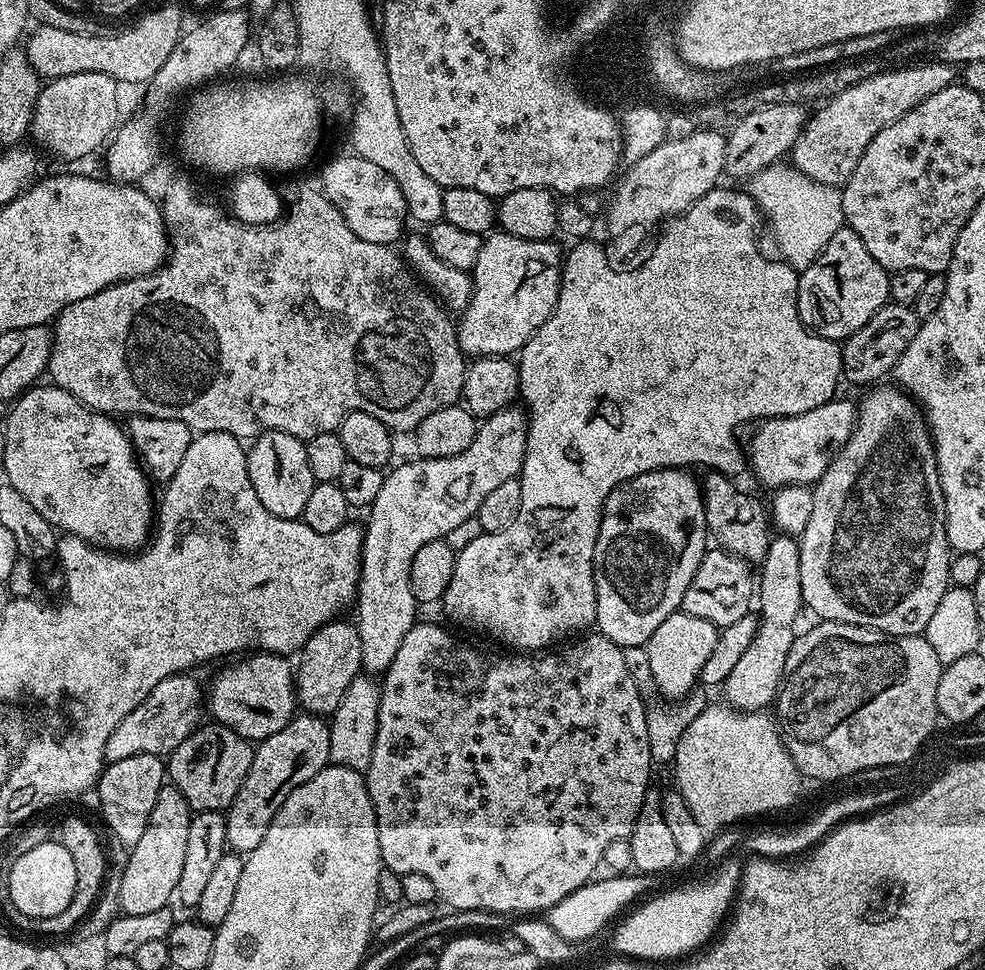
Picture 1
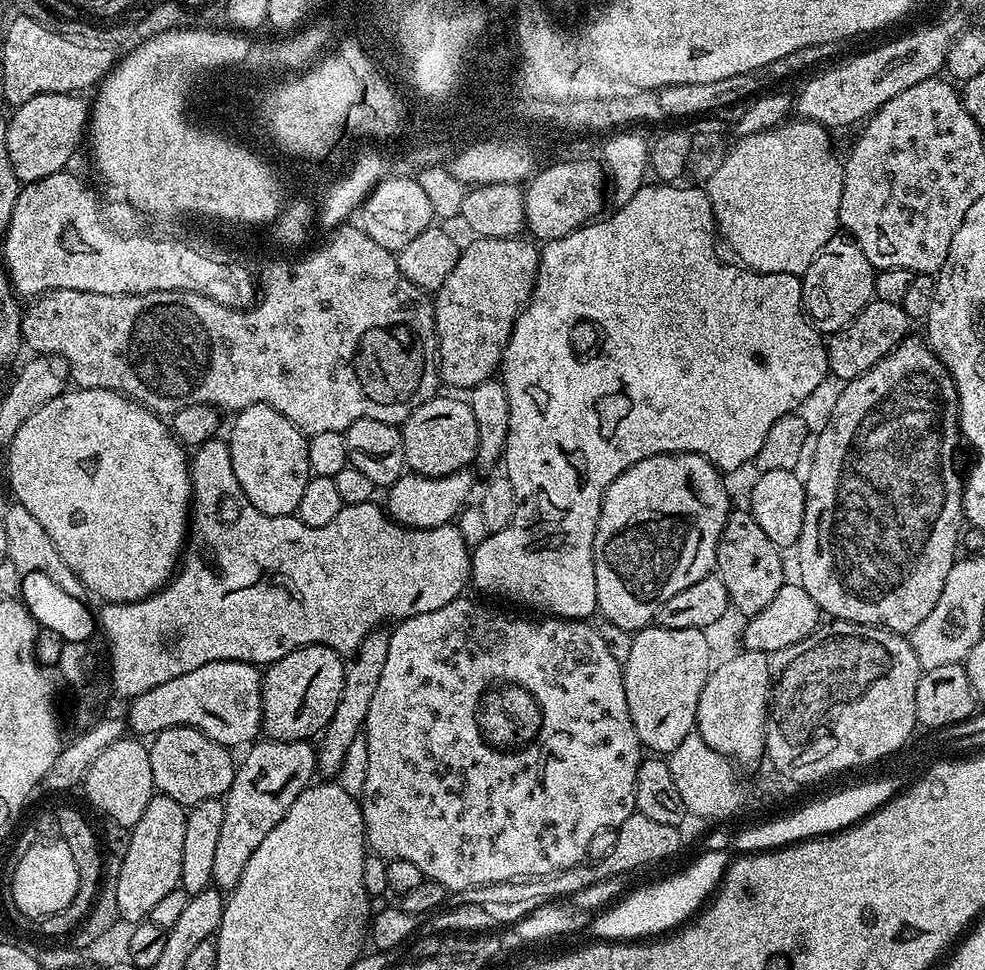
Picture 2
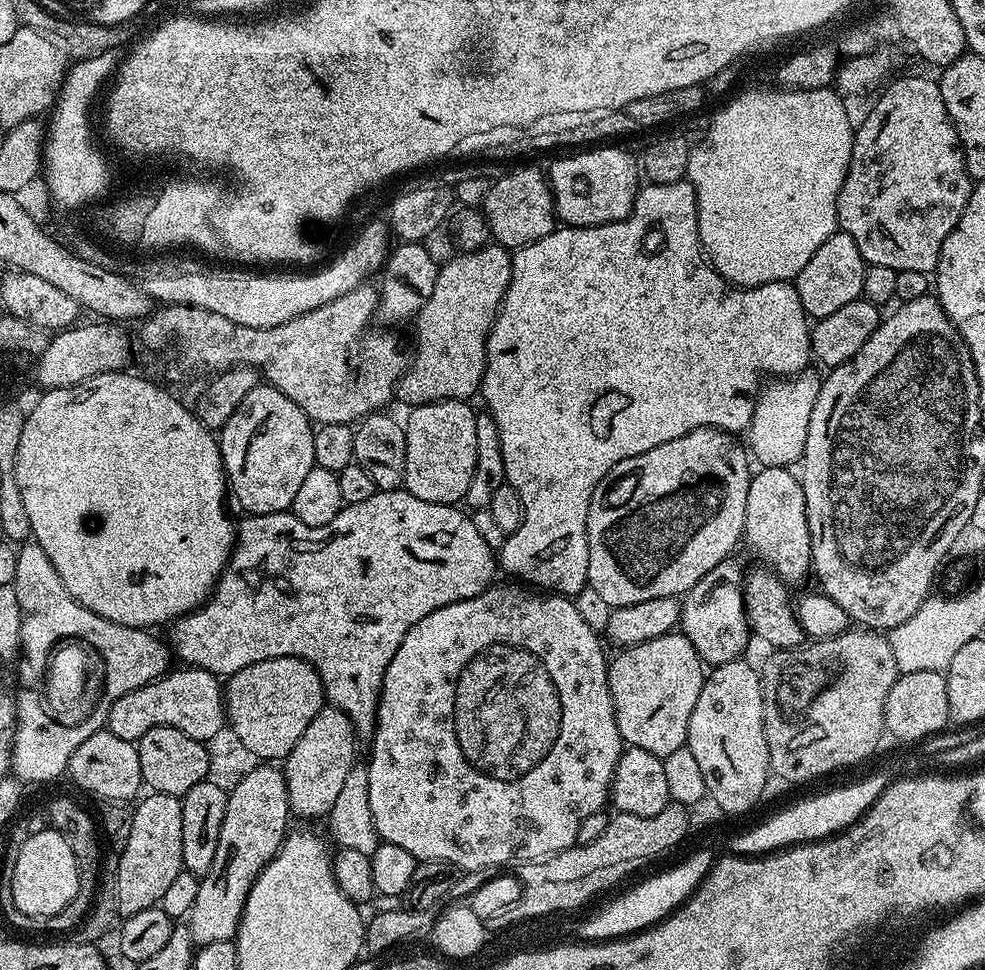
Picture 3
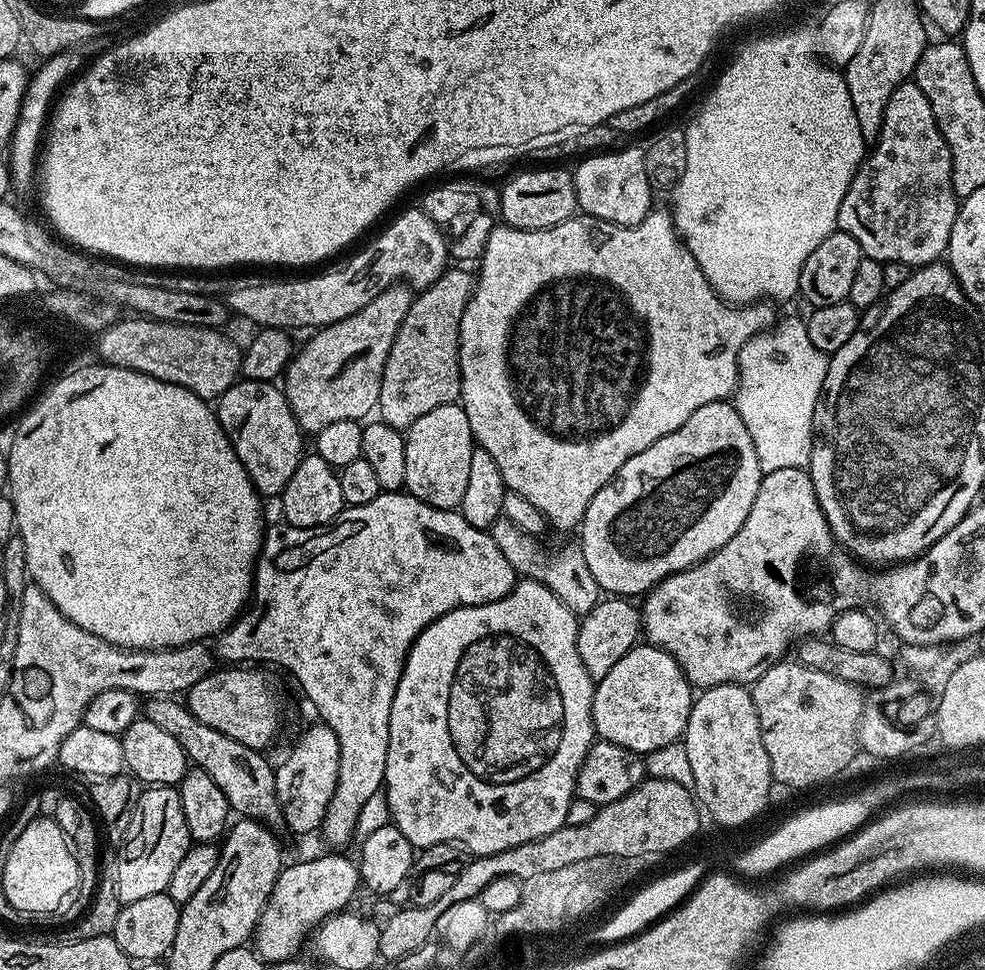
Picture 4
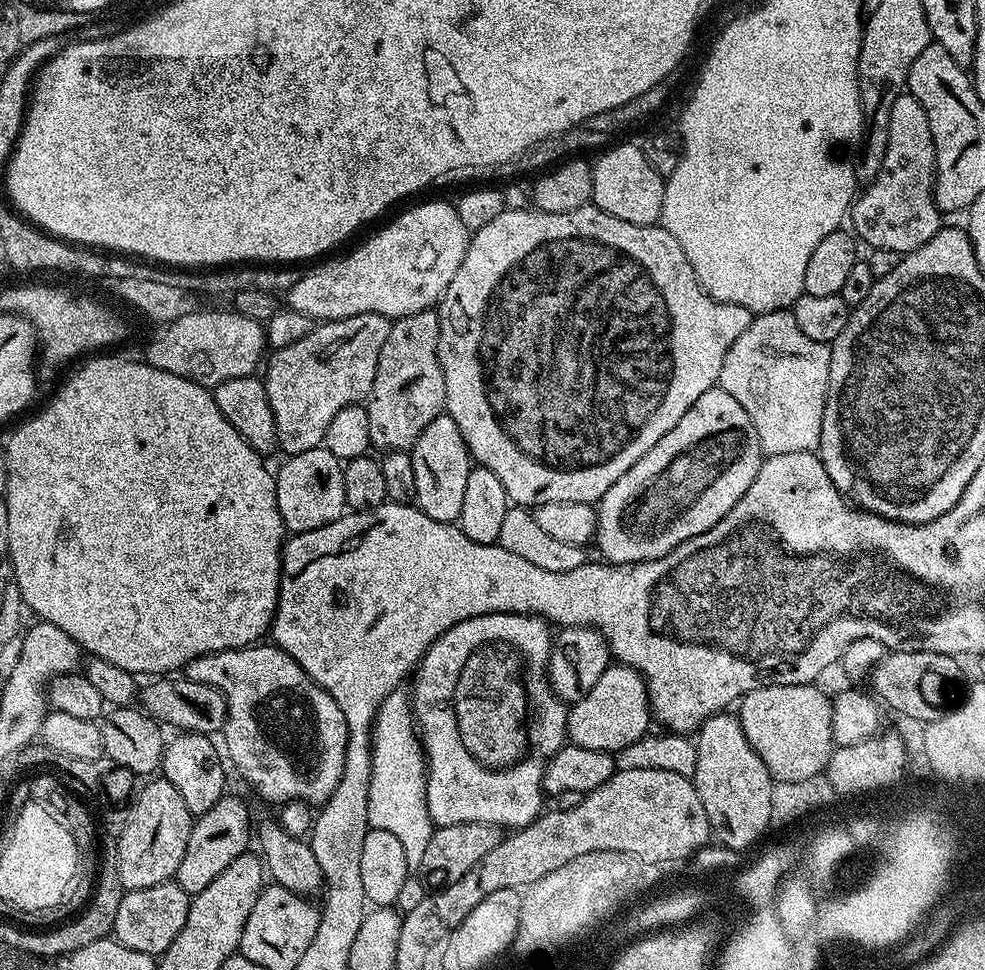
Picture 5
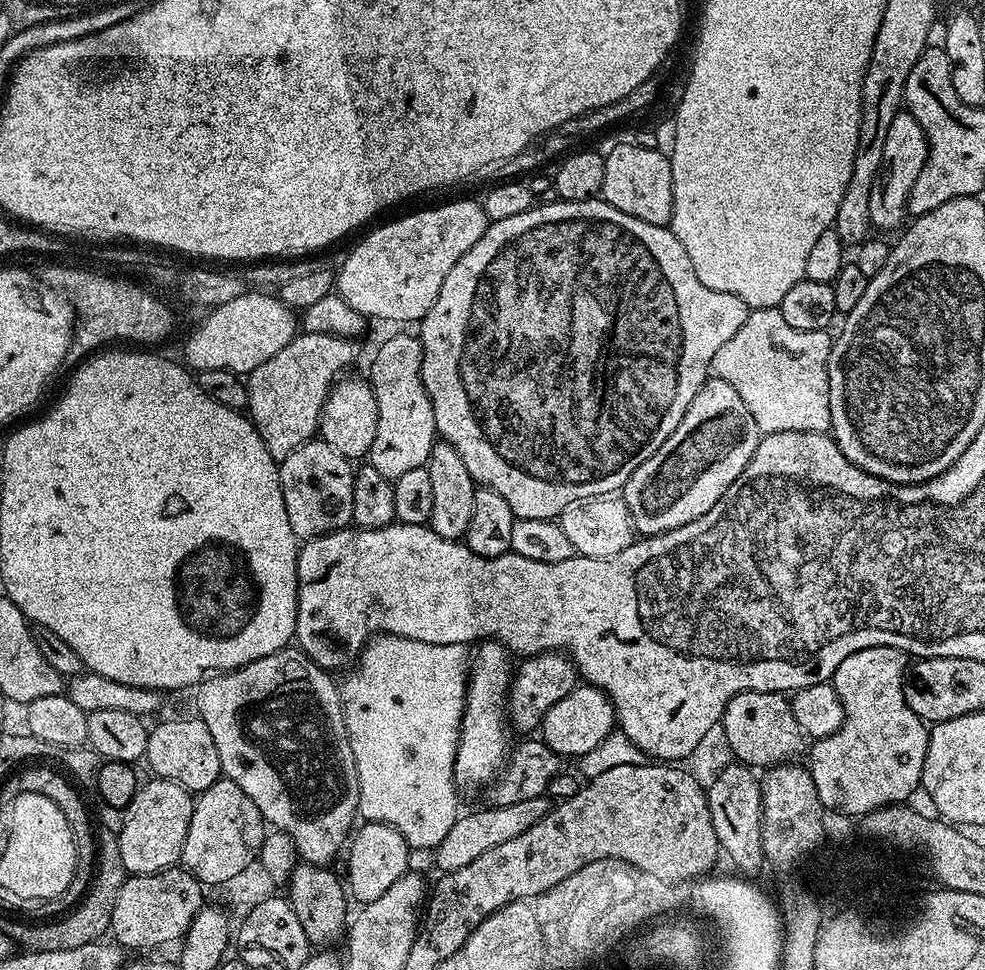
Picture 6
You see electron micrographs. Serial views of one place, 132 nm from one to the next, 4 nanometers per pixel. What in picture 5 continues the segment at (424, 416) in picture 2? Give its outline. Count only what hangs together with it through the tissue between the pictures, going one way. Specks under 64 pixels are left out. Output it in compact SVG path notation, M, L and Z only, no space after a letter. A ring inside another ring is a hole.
M441 414L418 434L418 438L412 443L411 449L412 461L414 462L414 486L416 487L416 507L422 509L426 518L434 518L434 522L446 522L447 524L459 521L462 514L462 501L466 495L466 478L470 478L474 467L474 461L468 452L466 442L462 438L462 430L446 414Z

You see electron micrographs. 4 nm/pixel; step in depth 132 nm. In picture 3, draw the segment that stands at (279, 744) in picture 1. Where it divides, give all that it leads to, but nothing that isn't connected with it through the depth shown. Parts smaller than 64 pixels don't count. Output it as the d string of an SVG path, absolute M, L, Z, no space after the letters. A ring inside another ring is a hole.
M268 762L257 763L234 788L228 792L226 802L226 818L222 818L222 834L218 834L218 850L214 854L214 862L210 870L200 880L198 898L194 898L194 906L188 911L186 926L192 935L193 945L222 942L235 937L240 928L240 919L246 906L246 898L258 878L258 874L280 852L284 838L290 831L290 813L288 811L288 791L286 778L279 767Z

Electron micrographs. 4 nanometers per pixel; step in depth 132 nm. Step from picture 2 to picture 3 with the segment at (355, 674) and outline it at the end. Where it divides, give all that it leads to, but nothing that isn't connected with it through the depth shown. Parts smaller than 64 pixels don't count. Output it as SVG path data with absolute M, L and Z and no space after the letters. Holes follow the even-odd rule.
M325 706L318 714L314 714L314 722L306 726L302 738L298 738L294 750L290 750L288 759L282 764L288 791L288 811L293 817L316 820L320 816L321 819L327 817L334 805L341 803L343 796L340 795L348 784L348 775L356 760L356 740L356 727L340 708Z

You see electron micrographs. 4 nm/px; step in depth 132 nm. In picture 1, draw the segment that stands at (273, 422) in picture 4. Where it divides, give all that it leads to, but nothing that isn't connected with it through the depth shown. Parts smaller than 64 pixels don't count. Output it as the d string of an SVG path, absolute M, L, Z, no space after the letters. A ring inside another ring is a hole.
M263 432L251 441L247 454L250 486L254 486L258 502L262 502L262 506L266 506L266 510L278 518L301 519L310 490L317 484L310 470L310 458L306 458L305 441L285 432Z

